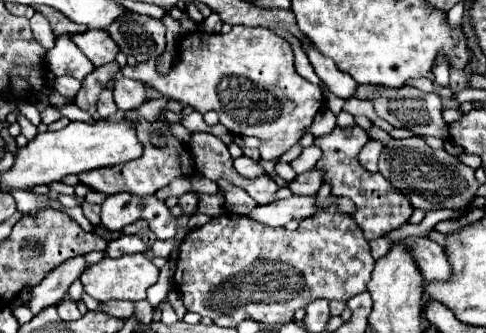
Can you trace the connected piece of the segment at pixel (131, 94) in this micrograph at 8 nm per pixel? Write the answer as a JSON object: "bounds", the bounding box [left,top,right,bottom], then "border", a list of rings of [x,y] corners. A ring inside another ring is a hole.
{"bounds":[114,74,148,112],"border":[[[116,74],[114,84],[116,84],[114,86],[114,102],[120,112],[134,110],[148,100],[146,86],[136,80],[130,80],[130,78],[124,78],[122,74]]]}

